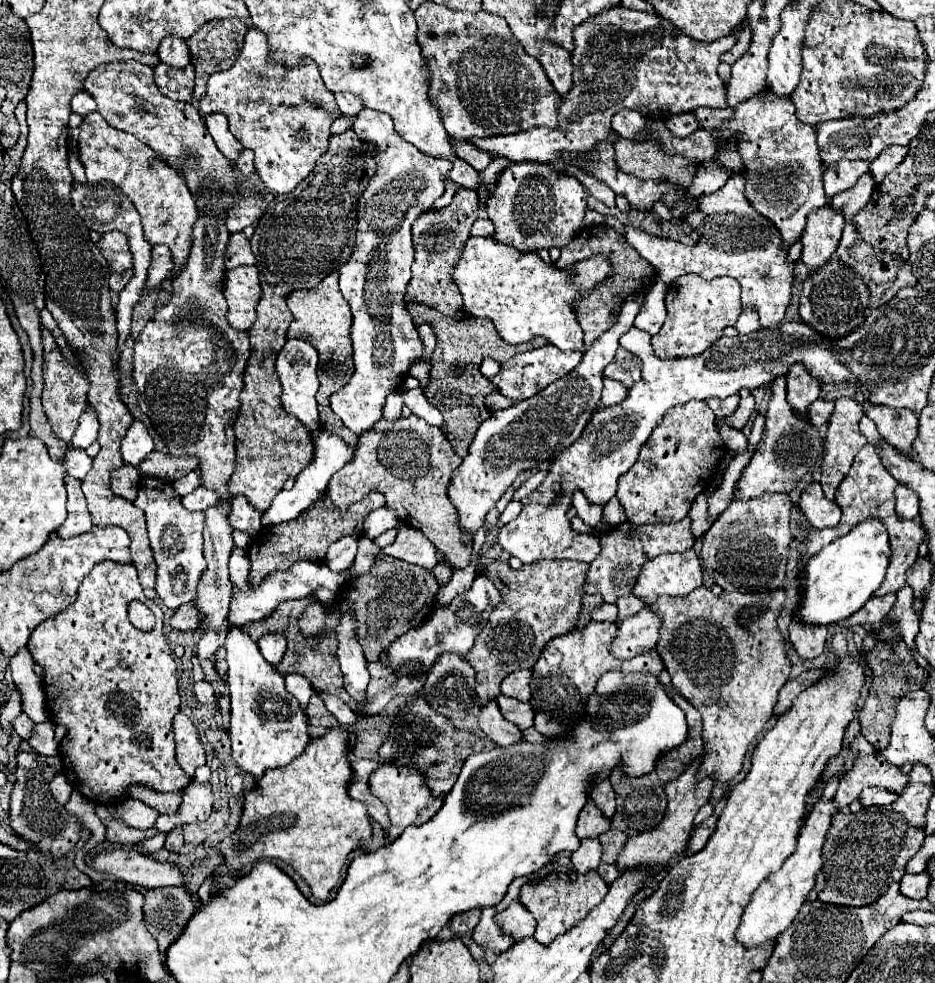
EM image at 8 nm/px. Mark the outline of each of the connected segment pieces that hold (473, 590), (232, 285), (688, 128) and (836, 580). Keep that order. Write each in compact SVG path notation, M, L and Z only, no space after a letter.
M480 573L476 577L474 585L466 593L452 599L450 605L434 609L418 629L412 629L410 633L404 633L402 637L398 637L398 641L392 641L390 649L386 649L384 665L396 667L394 675L398 675L398 673L410 671L410 669L402 669L402 665L406 665L410 661L420 663L422 669L430 669L434 665L436 657L444 651L466 655L474 647L474 641L476 641L478 633L482 633L482 629L484 629L482 625L486 623L490 609L494 609L494 605L498 605L498 601L502 601L502 595L492 585L492 581L484 573Z
M236 267L224 277L224 297L228 301L226 319L230 327L248 331L256 319L256 305L262 297L262 285L256 267Z
M682 113L682 115L670 117L670 121L666 121L666 127L676 137L688 137L690 133L694 133L698 129L698 121L692 113Z
M868 517L858 523L848 535L832 541L820 553L812 555L806 563L806 583L804 601L800 603L796 615L804 623L828 625L856 613L882 585L886 569L890 565L890 535L882 521Z

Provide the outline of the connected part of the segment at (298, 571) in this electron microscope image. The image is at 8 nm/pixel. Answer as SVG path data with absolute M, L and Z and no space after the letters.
M236 547L230 556L230 579L234 585L234 599L230 603L230 623L234 625L244 625L248 621L262 621L266 619L280 601L286 599L304 599L316 593L318 587L326 587L335 593L345 582L345 578L341 574L330 571L324 563L312 561L298 561L292 569L288 571L276 571L274 575L268 575L266 581L262 581L258 587L250 589L246 585L246 577L250 571L250 560L247 551Z

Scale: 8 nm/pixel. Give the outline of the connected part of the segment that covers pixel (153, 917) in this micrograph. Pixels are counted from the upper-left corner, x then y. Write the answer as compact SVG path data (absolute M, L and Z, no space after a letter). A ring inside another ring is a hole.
M180 885L180 887L162 887L162 889L144 889L144 887L138 887L138 891L142 891L144 897L146 897L146 903L144 903L146 927L158 939L158 945L160 945L160 951L162 951L162 957L164 957L166 955L166 947L182 933L184 925L188 923L188 919L196 911L196 901L194 901L192 893L186 889L186 885Z

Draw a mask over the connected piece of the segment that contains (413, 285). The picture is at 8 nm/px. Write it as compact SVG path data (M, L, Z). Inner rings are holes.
M458 189L448 207L426 211L418 221L414 221L412 243L416 259L412 265L412 279L406 289L406 303L420 303L450 317L462 311L462 295L450 273L454 273L454 265L458 257L462 257L462 249L470 237L470 227L478 219L478 207L478 195L472 189Z

